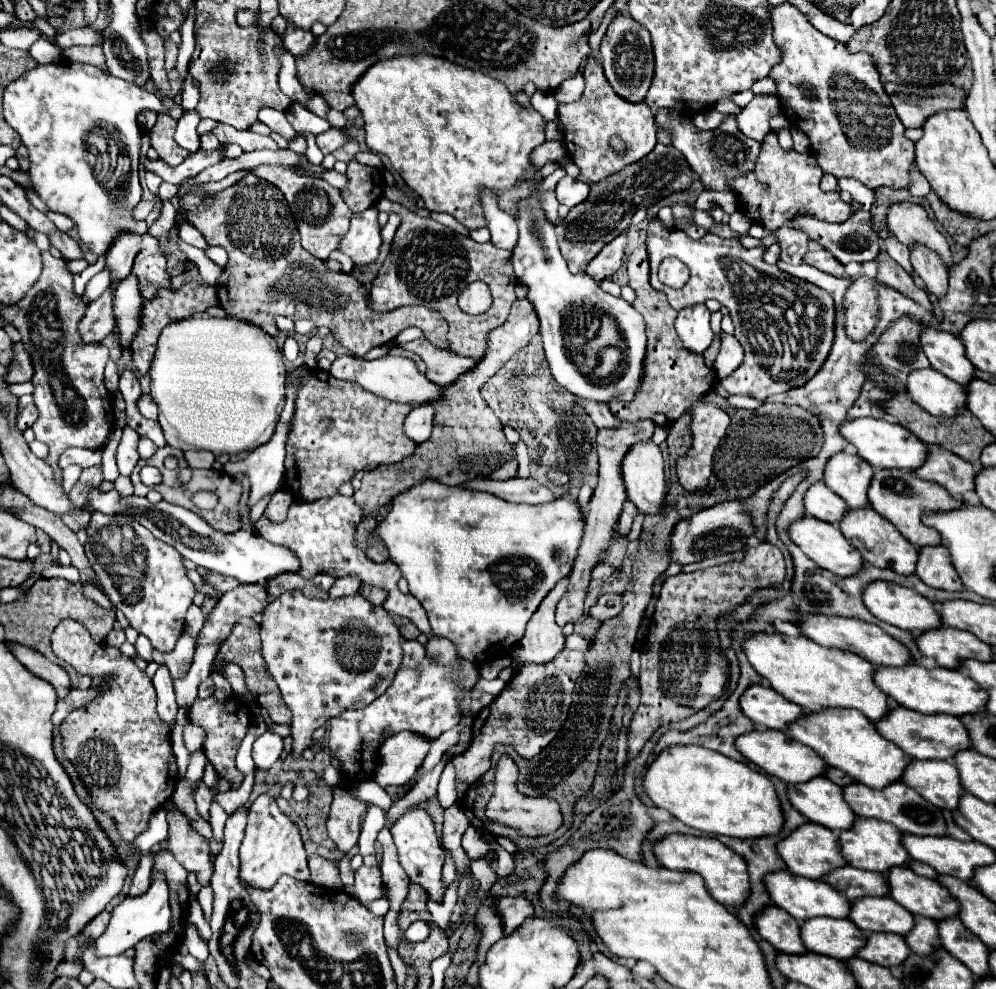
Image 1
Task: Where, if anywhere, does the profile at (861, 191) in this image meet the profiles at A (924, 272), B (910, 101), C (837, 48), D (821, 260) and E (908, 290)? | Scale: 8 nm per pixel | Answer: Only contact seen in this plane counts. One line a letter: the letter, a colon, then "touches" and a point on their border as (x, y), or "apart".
A: apart
B: apart
C: touches (858, 181)
D: apart
E: apart

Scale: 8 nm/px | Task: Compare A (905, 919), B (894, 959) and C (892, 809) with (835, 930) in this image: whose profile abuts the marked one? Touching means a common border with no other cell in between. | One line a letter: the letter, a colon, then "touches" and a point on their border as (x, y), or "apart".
A: touches (857, 925)
B: touches (863, 945)
C: apart

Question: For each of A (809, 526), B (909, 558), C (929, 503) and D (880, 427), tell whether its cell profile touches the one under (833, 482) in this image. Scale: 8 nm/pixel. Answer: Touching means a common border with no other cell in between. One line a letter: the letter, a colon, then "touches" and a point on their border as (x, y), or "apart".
A: apart
B: touches (860, 508)
C: touches (868, 488)
D: touches (864, 459)

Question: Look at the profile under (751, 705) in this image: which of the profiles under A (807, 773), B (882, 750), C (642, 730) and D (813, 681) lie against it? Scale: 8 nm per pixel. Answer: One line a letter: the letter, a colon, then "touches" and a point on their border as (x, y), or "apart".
A: touches (771, 729)
B: touches (796, 720)
C: apart
D: touches (784, 696)

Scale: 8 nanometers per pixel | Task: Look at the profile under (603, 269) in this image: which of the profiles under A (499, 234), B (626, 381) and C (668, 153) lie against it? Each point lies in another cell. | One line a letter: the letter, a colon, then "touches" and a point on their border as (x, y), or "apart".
A: apart
B: touches (591, 277)
C: touches (602, 248)

